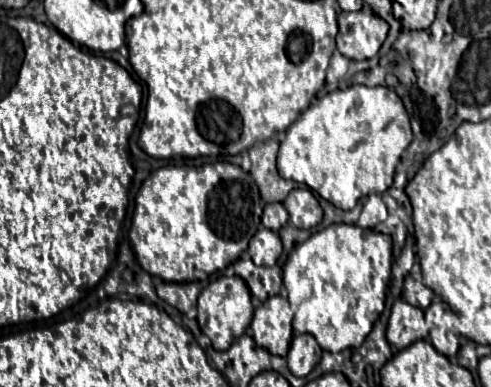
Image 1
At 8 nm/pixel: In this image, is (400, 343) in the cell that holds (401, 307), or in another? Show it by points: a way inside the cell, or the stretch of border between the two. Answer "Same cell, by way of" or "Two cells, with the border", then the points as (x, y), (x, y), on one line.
Same cell, by way of (397, 314), (396, 340)

